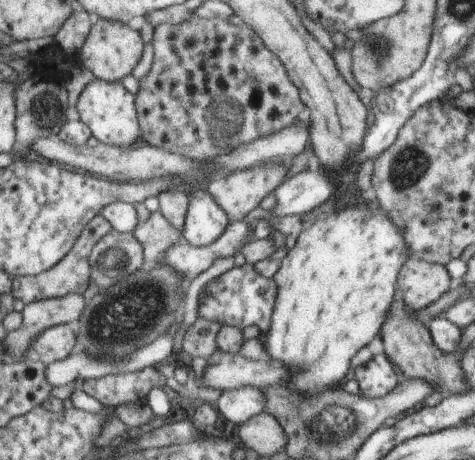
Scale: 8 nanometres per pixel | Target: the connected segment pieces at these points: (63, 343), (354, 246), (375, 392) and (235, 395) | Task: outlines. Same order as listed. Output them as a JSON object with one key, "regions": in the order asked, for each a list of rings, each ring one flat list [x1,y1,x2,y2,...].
{"regions":[[[54,325,32,340,21,358,49,365,67,359,74,344,76,337,68,325]],[[364,198,364,202,366,203,336,208,334,213,328,216,328,218,304,225,296,243,280,261,281,265,277,273,273,276,279,288,278,302,276,302,274,314,271,316,270,330,265,335,265,338,262,339,264,340,263,347,265,348,266,354,270,356,270,359,281,360,289,367,298,366,298,368,293,371,293,377,287,386,296,389,303,397,318,395,320,391,330,390,330,386,342,382,344,376,346,376,346,372,348,372,348,368,350,368,352,356,354,356,362,346,370,344,372,338,374,338,378,332,382,331,387,314,390,312,391,304,396,298,399,272,403,268,407,255,410,254,409,246,407,245,403,232,395,225,395,221,392,220,389,214,383,210,374,198]],[[374,355,368,362,354,369,360,394,367,397,383,397,398,384,398,376,392,370,392,364,386,360,386,355]],[[245,386,224,391,214,404,226,420,234,424,245,423,253,416,265,412,267,398,261,388]]]}

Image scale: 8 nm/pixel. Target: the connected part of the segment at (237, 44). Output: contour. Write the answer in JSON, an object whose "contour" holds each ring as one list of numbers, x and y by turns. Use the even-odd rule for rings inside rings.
{"contour":[[192,18,180,24,163,24,159,26,155,42,157,57,153,62,150,73,140,80,140,86,136,95,140,128,143,129,143,137,148,141,148,144,200,162,214,160,217,156,224,156,224,153,232,152,235,148,242,147,243,144,254,143,255,140,263,139,272,133,280,132,280,129,296,124,296,120,300,120,300,116,304,116,304,108,308,108,308,105,304,104,299,87,291,80,283,61,263,43,262,37,257,35,255,28,248,25,241,27,240,24,233,24,230,19]]}

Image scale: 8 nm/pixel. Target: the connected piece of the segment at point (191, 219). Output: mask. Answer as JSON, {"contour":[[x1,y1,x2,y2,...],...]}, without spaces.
{"contour":[[204,186,189,190,189,205,183,226,183,236,194,246,204,246,228,226,227,212]]}

